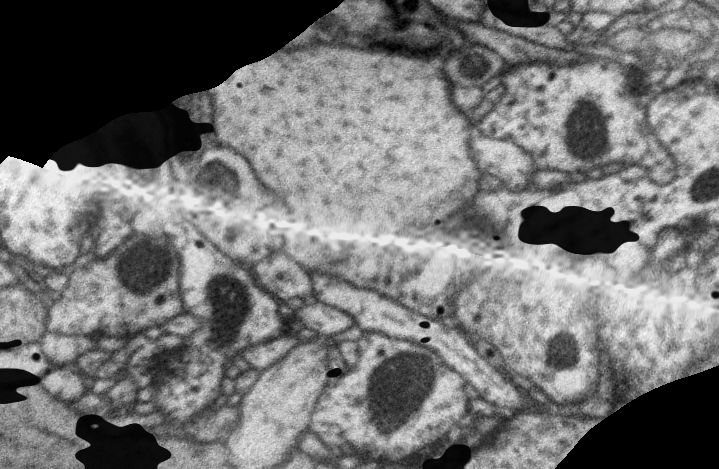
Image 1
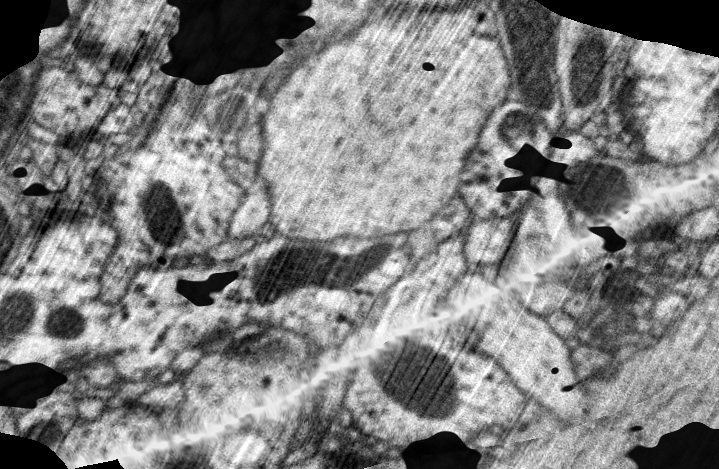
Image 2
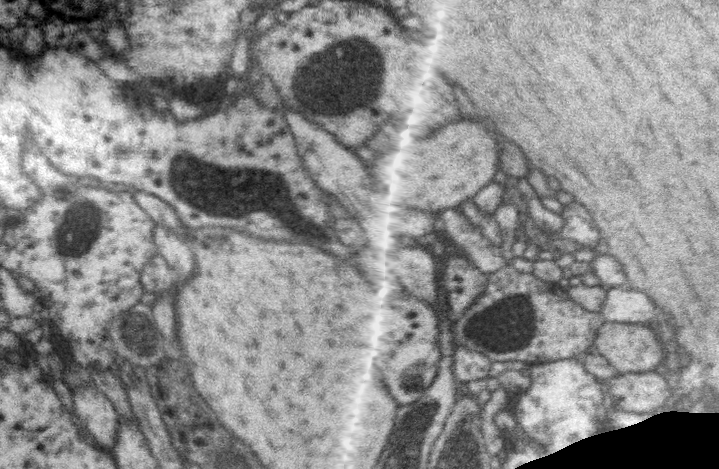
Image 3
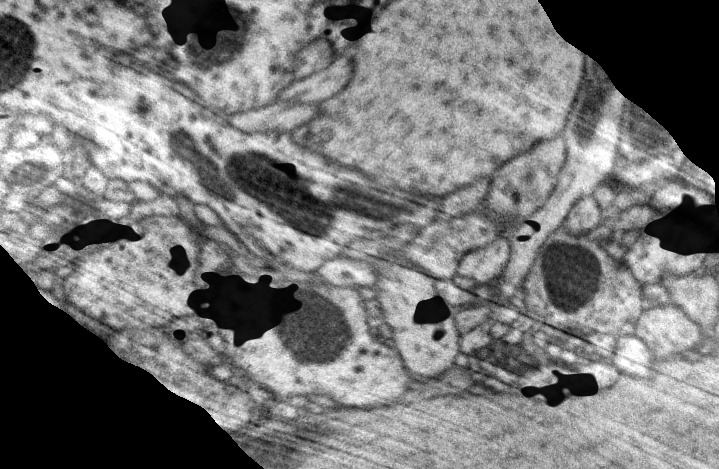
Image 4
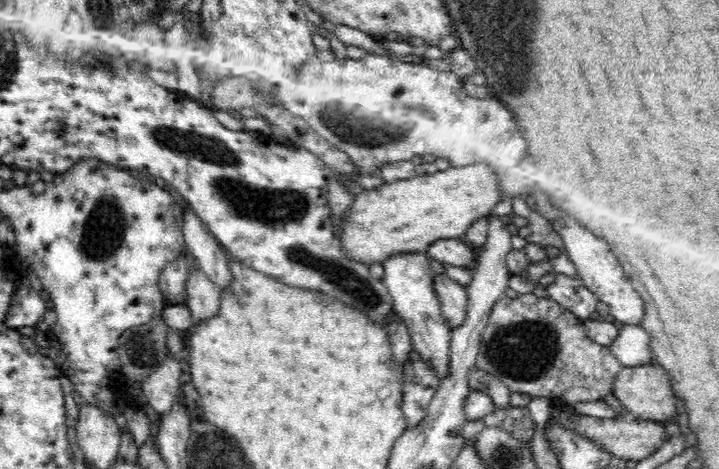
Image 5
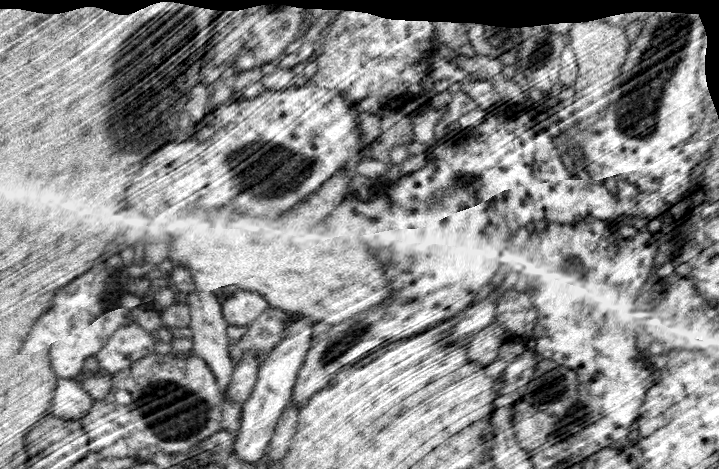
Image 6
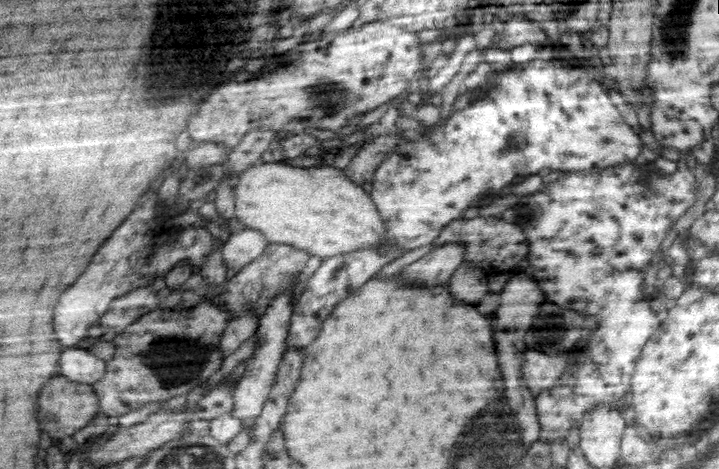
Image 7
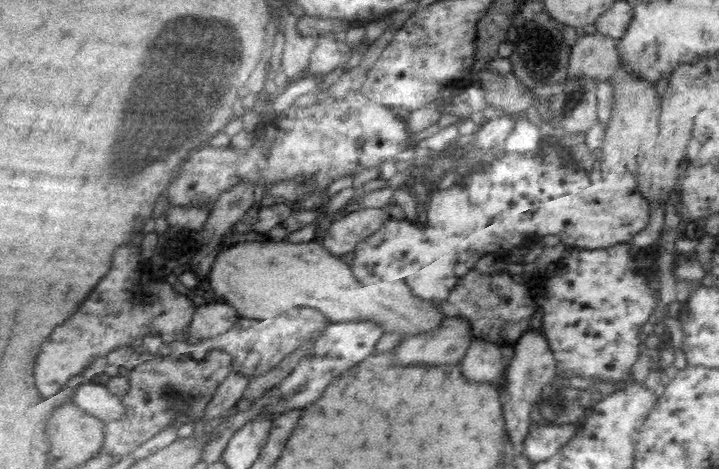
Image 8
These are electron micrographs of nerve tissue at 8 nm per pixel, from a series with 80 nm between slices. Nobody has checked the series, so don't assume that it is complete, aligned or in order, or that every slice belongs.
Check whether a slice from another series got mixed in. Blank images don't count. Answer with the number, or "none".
none

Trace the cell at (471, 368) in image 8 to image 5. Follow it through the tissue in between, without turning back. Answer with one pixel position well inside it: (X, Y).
(202, 298)

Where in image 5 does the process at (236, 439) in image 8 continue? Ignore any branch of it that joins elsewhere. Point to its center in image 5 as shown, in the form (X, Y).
(406, 274)

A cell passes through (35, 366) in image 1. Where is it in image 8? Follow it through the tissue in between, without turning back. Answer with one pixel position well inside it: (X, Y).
(94, 397)

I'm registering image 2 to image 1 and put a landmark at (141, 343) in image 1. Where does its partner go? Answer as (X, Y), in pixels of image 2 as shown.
(640, 249)

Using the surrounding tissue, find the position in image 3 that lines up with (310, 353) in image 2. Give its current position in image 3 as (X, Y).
(244, 97)

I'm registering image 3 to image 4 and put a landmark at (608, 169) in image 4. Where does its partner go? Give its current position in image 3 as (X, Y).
(457, 411)

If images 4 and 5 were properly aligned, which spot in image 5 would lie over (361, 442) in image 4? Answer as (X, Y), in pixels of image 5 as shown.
(541, 86)

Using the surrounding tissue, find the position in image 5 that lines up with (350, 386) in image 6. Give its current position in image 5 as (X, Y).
(338, 331)

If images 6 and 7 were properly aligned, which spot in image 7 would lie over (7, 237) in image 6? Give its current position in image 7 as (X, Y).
(49, 181)

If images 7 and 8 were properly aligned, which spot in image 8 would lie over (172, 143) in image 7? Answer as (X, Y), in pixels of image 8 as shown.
(148, 206)

